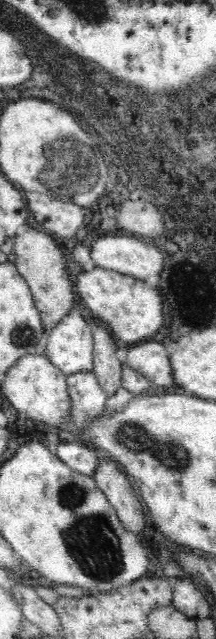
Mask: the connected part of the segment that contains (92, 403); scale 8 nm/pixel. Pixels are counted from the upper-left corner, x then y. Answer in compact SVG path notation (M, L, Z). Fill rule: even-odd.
M79 369L68 374L69 393L73 397L73 413L77 425L82 425L91 415L96 415L107 402L109 393L101 385L95 369Z

